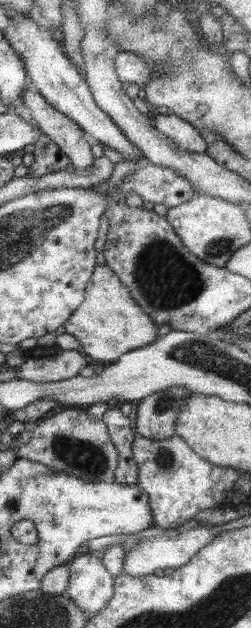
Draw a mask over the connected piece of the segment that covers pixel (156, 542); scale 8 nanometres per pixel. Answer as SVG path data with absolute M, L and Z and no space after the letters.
M202 524L202 526L179 533L171 538L164 534L140 538L138 543L126 552L122 573L135 578L136 576L153 575L157 571L163 573L163 568L177 569L185 565L195 553L201 550L202 546L208 545L211 539L214 539L217 532L209 531L211 527L213 526Z

